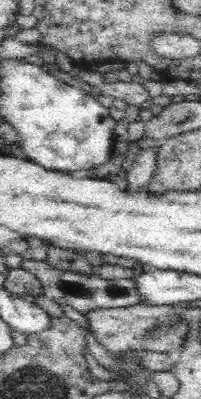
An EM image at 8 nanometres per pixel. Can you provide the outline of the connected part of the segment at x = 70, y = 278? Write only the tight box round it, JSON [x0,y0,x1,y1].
[20,259,140,314]

